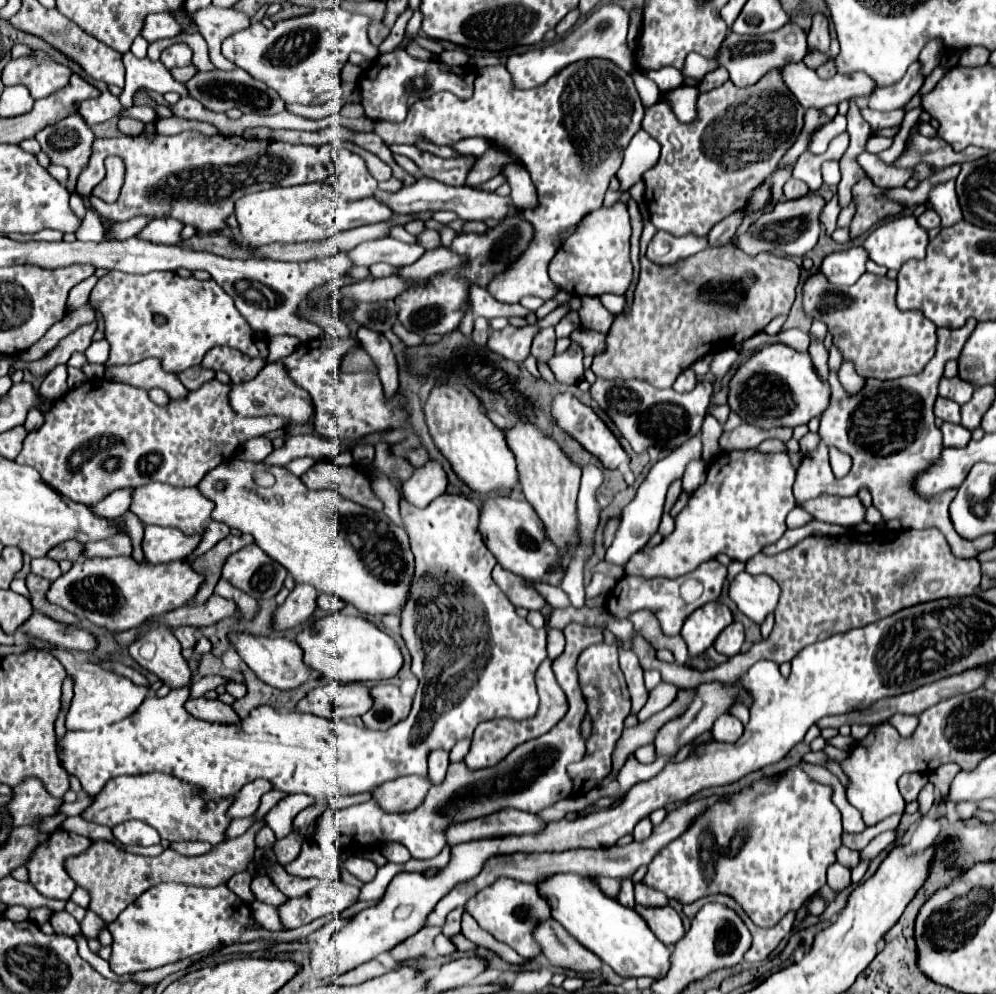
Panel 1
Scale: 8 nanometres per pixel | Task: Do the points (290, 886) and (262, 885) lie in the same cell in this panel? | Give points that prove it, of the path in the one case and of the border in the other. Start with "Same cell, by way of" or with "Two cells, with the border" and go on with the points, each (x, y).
Two cells, with the border (264, 872), (271, 877), (275, 886), (288, 898)

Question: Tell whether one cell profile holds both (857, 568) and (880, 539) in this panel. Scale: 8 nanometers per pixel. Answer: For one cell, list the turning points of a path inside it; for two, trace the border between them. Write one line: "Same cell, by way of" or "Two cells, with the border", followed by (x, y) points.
Same cell, by way of (872, 556)

